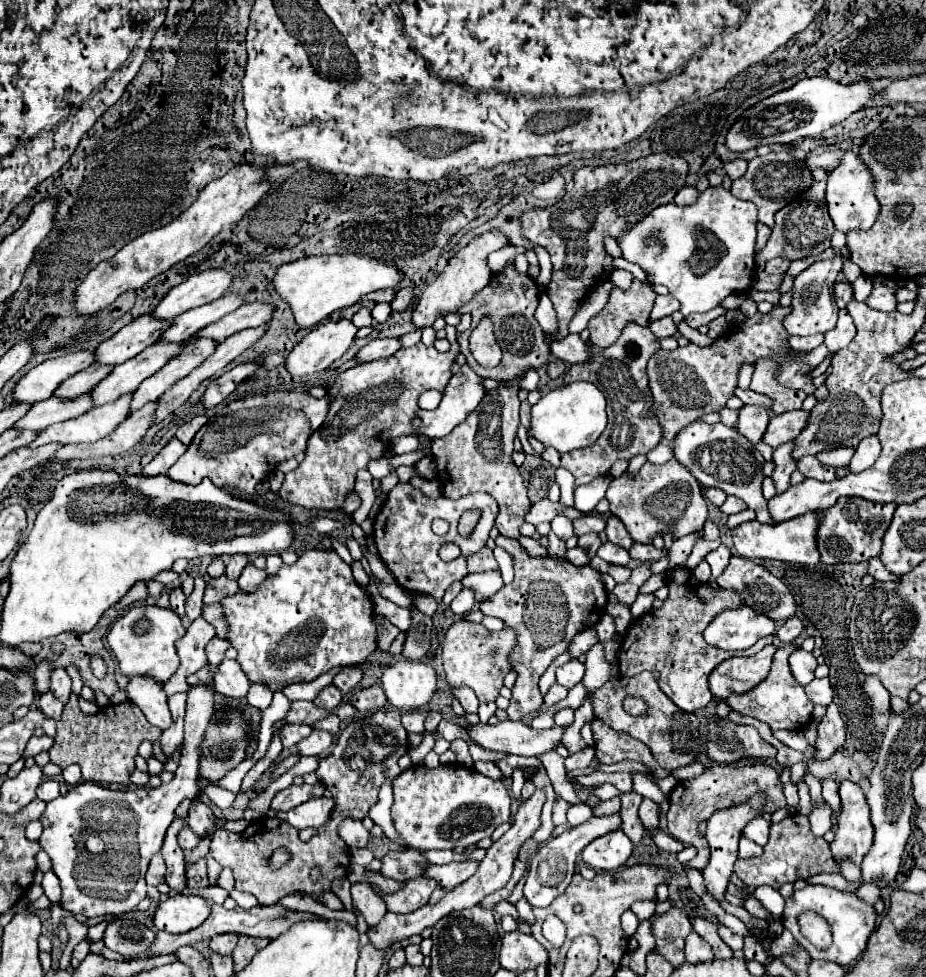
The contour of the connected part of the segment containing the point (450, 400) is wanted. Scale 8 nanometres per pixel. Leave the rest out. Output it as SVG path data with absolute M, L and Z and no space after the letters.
M462 365L444 389L440 405L434 411L416 413L418 423L414 427L414 433L428 435L430 439L446 437L484 397L486 391L480 381L482 379L468 365Z

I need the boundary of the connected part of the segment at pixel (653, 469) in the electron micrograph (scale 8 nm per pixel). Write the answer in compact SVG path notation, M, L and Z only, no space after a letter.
M670 459L664 465L652 465L646 461L636 477L612 479L606 499L610 501L610 513L620 517L632 539L638 543L652 543L656 535L666 533L676 539L684 537L700 531L708 517L708 507L704 495L698 491L698 481L676 459Z

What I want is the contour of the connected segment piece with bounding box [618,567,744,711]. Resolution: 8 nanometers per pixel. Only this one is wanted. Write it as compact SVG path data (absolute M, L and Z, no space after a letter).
M686 567L666 571L666 585L670 589L670 595L662 603L662 607L650 609L642 617L634 619L632 627L622 635L618 651L620 683L626 686L630 677L646 669L654 673L654 677L658 677L660 689L680 709L696 711L712 701L712 693L708 689L710 671L724 659L738 655L738 651L732 653L708 645L702 633L720 611L730 607L738 609L744 605L744 601L740 601L740 595L732 589L718 589L714 593L710 583L700 583Z

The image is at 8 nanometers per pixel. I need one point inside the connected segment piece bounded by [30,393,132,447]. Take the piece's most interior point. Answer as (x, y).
(101, 421)

